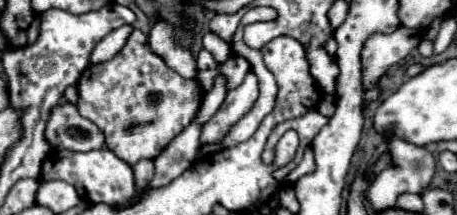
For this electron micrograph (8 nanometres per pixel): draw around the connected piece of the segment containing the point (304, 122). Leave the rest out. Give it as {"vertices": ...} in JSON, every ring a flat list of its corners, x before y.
{"vertices":[[311,110,311,112,303,114,303,116,297,116,297,118,285,120,285,122,281,122,281,124,277,124,277,126,275,126,275,130,271,132,271,136,269,136,269,140,267,140,265,152,263,152,263,162,265,162,265,164,271,164,271,162,273,162,273,156,275,156,275,146,277,146,277,142,279,142,279,138,281,138,281,134,283,134,285,130,289,130,289,128,297,130,299,140,301,140,295,160,293,160,291,164,287,164,285,168,281,168,281,170,277,170,277,172,273,174,279,186,283,186,285,176,287,176,287,174,289,174,289,172,291,172,291,170,293,170,299,162,301,162,305,148,313,142,313,138,317,136,317,132,319,132,319,130,321,130,327,122,329,122,329,118,325,118,323,114,319,114,317,110]]}

